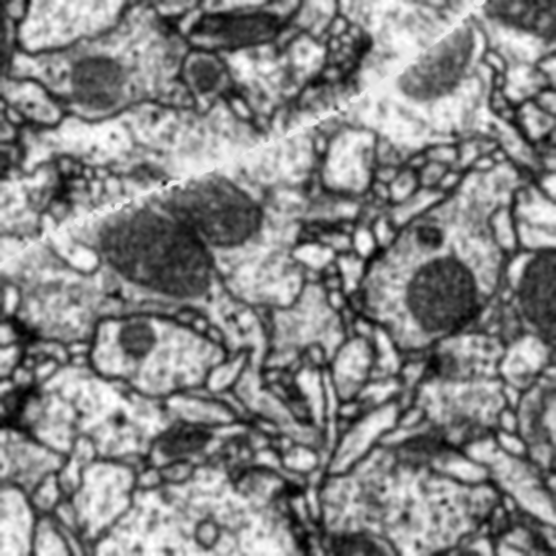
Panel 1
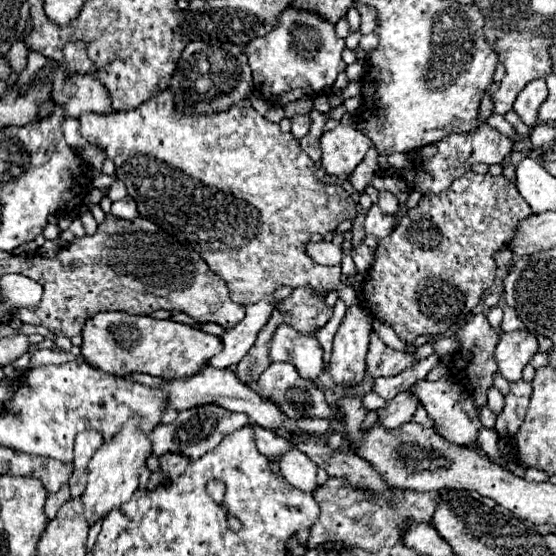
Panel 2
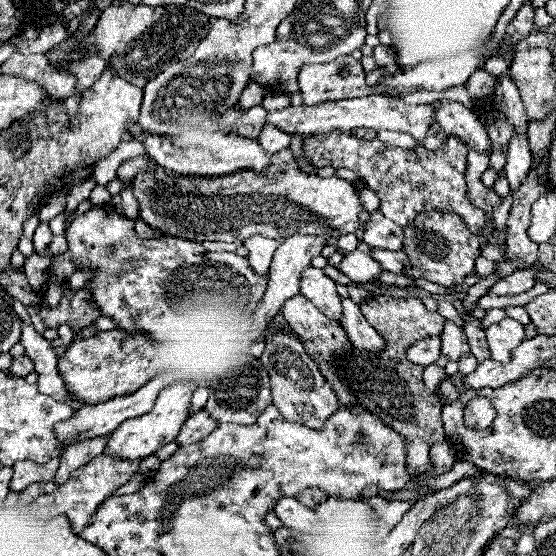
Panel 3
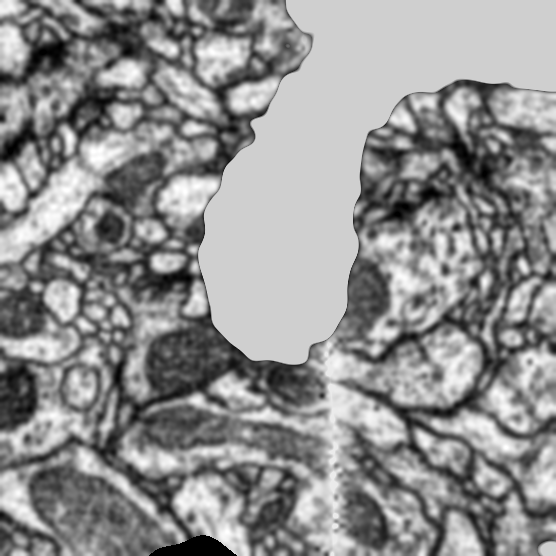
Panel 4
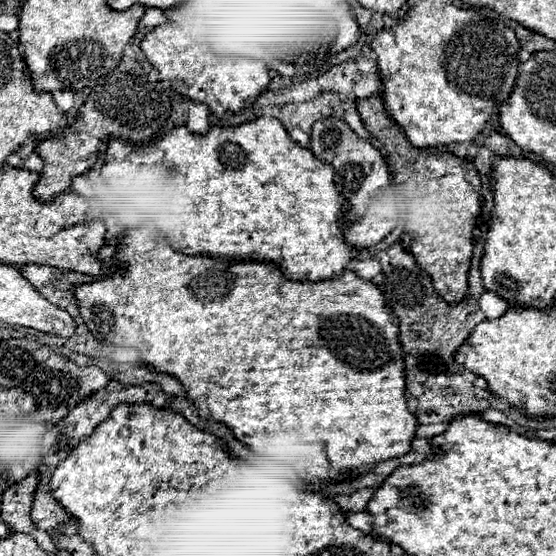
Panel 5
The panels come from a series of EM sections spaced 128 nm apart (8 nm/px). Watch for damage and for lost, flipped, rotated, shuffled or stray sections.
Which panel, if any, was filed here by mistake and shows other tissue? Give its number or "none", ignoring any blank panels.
5

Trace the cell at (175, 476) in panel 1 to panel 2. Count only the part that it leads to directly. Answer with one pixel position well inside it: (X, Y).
(173, 466)

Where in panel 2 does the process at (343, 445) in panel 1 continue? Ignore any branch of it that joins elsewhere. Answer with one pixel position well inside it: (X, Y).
(404, 407)

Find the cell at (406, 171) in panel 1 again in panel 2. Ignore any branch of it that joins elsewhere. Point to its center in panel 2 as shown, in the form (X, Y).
(388, 202)

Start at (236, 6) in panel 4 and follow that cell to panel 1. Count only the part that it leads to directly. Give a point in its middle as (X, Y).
(265, 77)

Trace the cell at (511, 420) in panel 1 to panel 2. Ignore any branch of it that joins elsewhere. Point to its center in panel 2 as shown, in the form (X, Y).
(495, 398)

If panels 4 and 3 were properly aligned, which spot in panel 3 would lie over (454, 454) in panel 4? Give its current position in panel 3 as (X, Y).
(79, 451)

